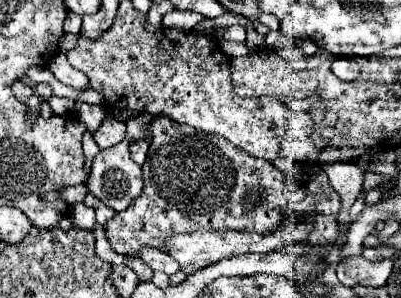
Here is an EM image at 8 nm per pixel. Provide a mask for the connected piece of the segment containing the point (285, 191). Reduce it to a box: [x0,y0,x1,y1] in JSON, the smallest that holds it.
[105,117,305,257]

